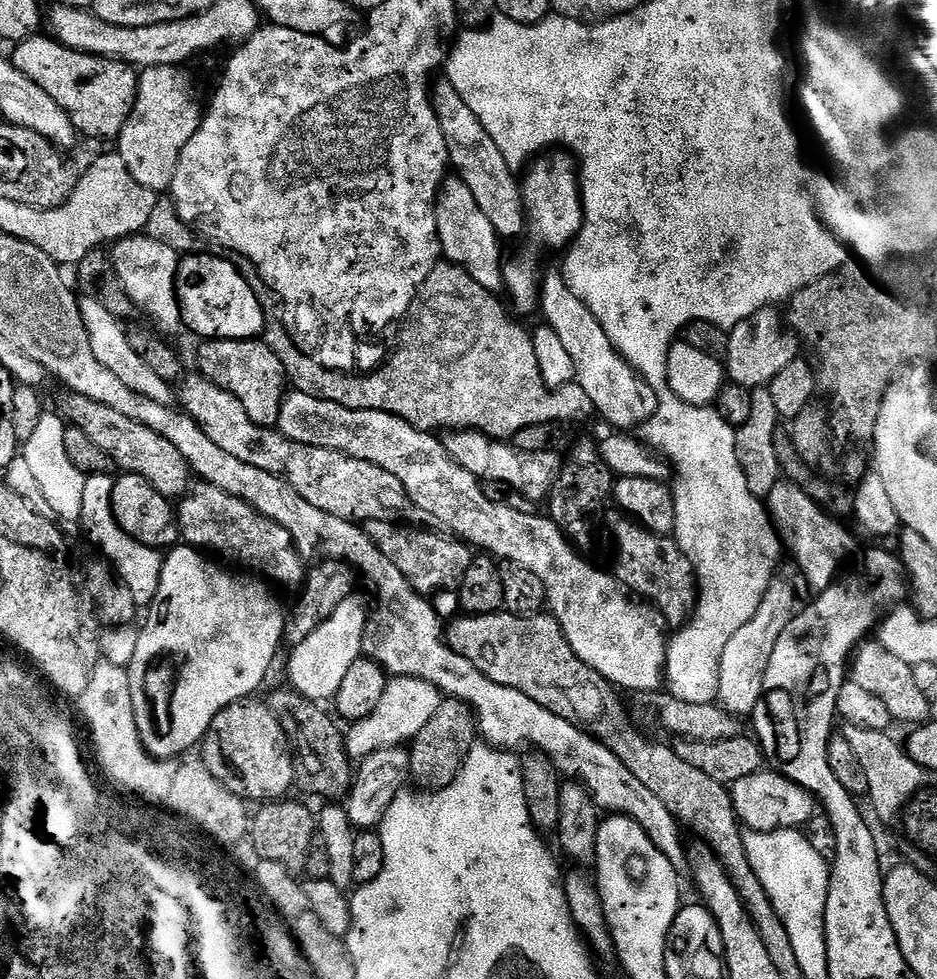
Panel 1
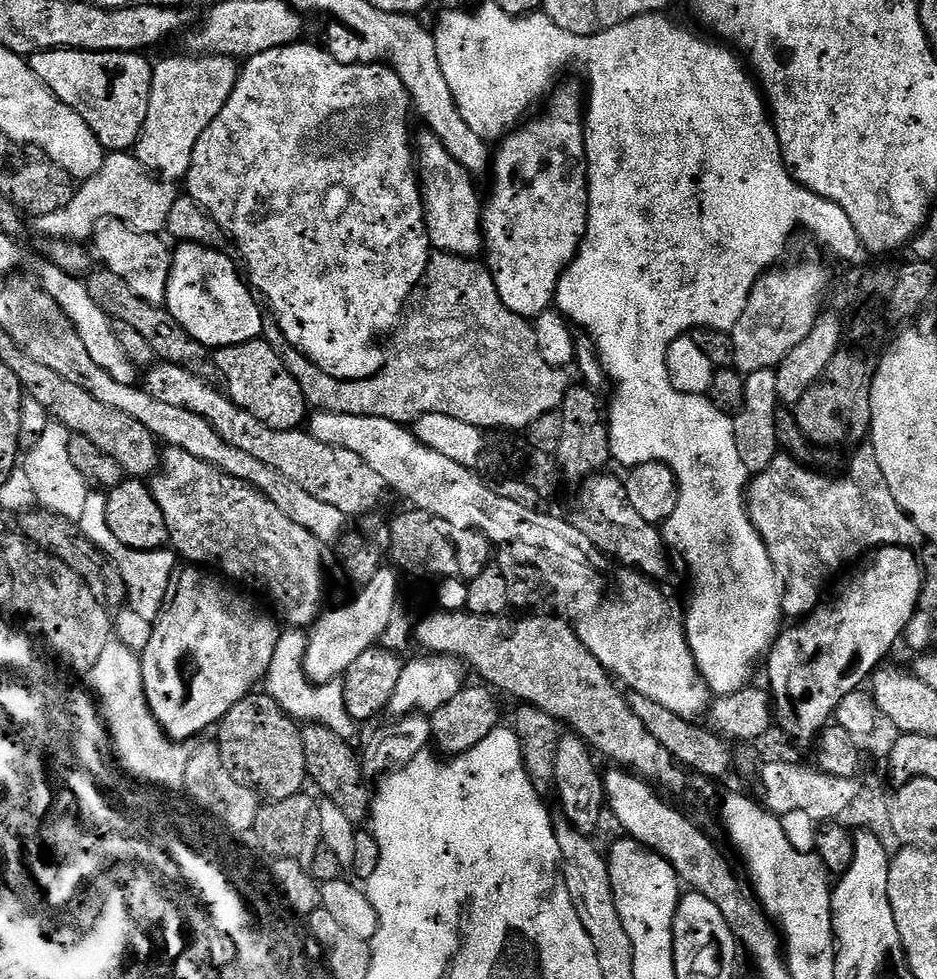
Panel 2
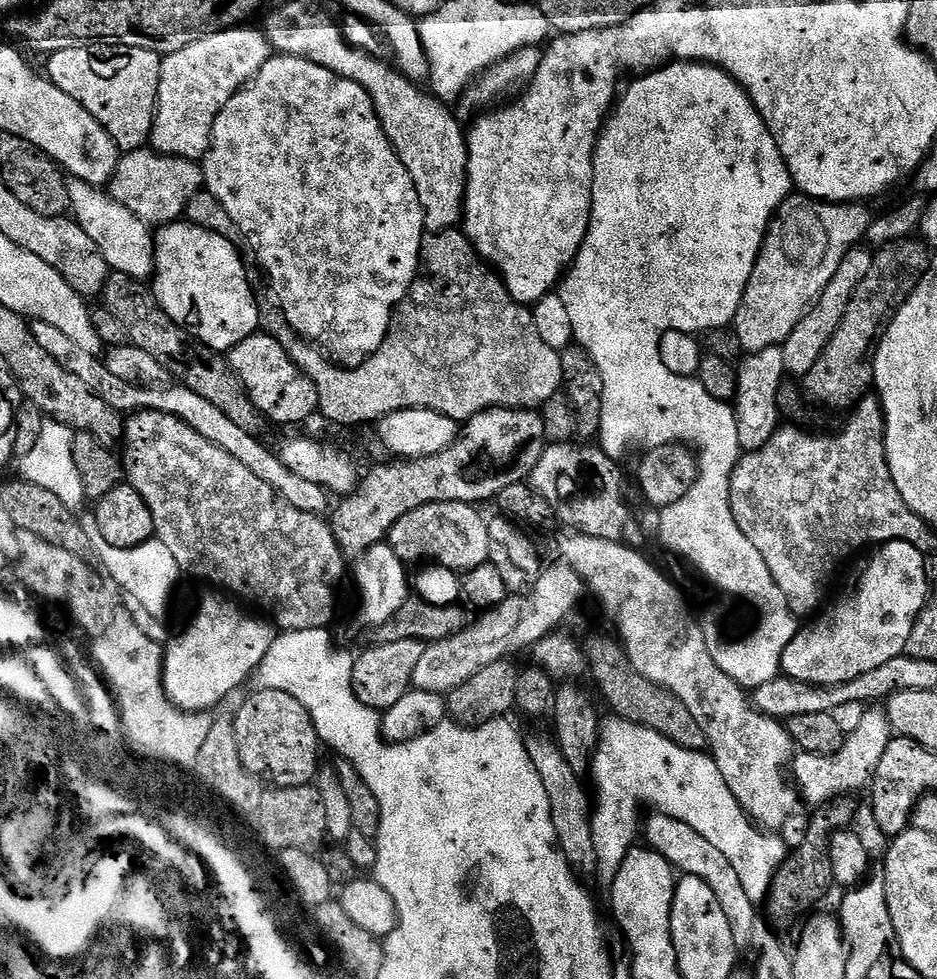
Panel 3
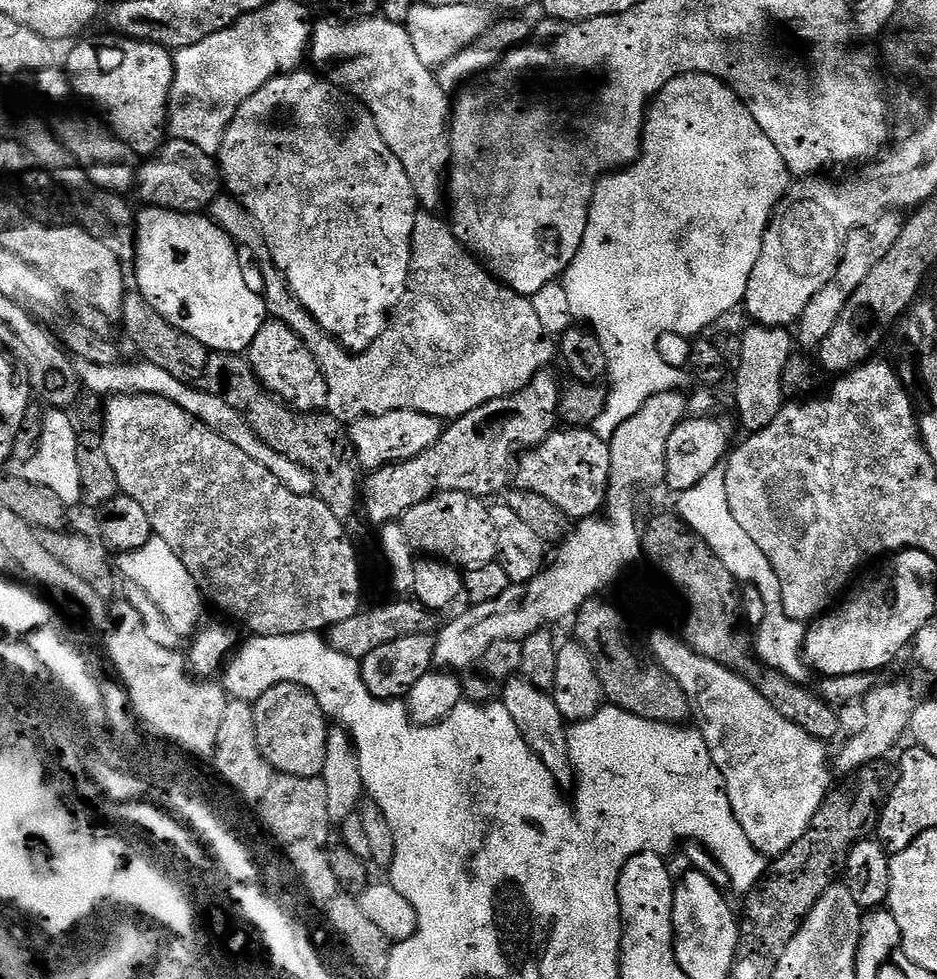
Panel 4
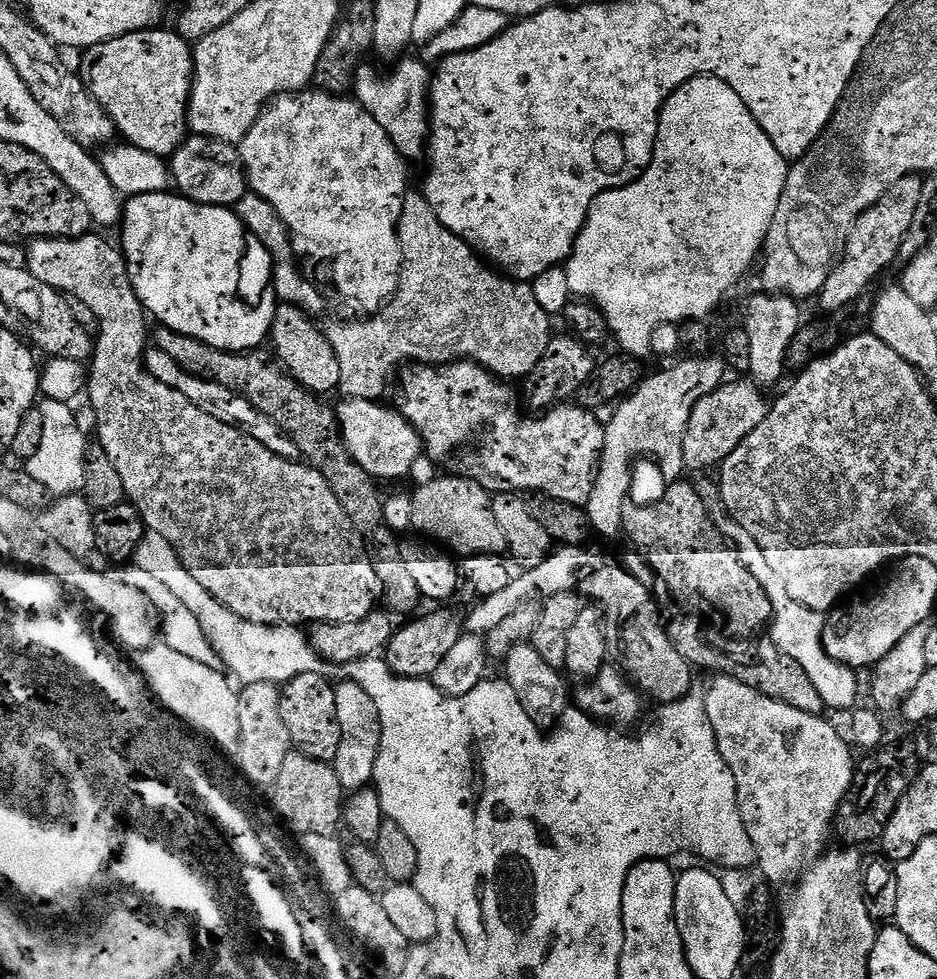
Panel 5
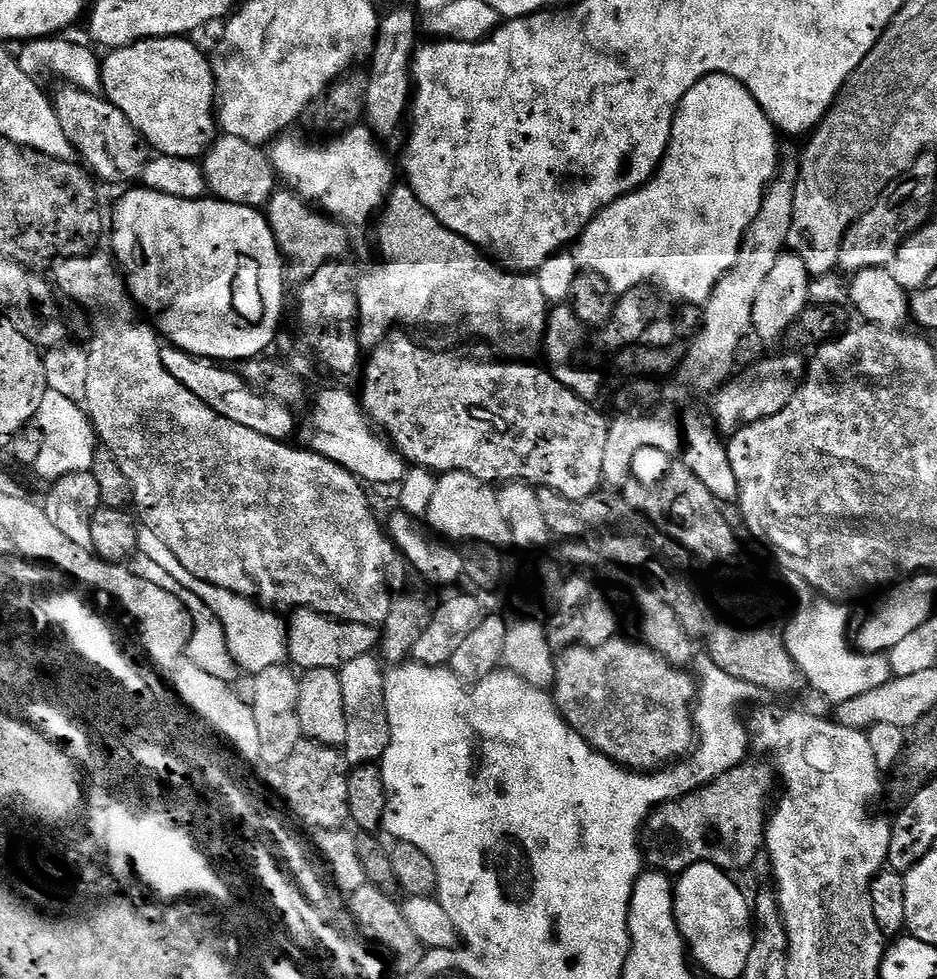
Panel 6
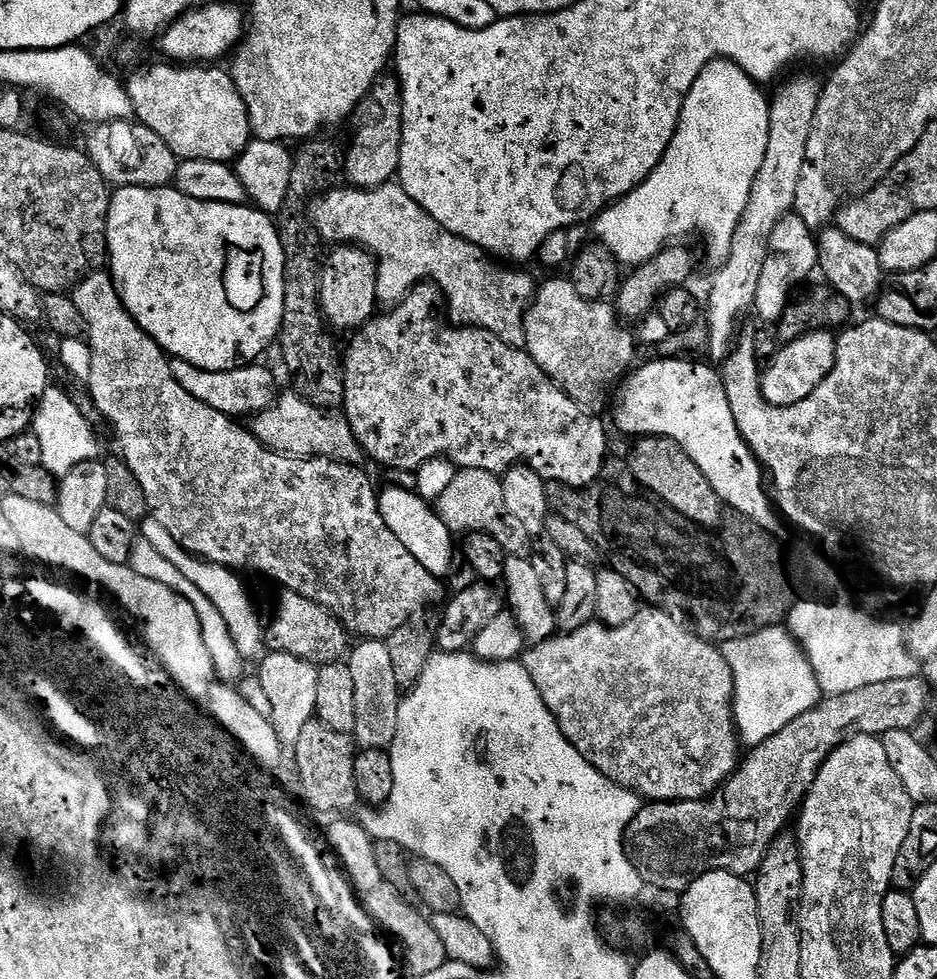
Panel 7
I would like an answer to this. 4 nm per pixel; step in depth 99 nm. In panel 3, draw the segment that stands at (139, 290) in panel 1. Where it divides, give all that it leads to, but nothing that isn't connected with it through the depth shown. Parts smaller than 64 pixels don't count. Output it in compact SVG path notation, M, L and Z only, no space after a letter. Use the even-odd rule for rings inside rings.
M69 179L68 193L72 203L71 215L76 224L86 230L86 235L94 241L94 246L98 246L109 269L126 274L137 282L151 281L156 271L156 241L153 229L97 185Z

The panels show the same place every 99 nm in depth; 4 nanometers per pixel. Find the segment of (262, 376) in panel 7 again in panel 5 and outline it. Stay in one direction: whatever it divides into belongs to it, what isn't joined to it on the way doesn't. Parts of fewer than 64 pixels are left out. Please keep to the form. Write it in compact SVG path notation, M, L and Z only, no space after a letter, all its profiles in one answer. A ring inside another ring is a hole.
M154 346L145 351L144 369L158 382L170 386L170 390L178 390L178 394L182 394L190 402L194 402L194 406L198 406L198 410L204 410L210 418L218 418L218 422L226 422L226 426L234 426L238 431L245 432L250 438L254 438L259 444L266 446L266 450L270 450L286 460L296 462L301 459L298 446L294 446L292 439L274 421L266 418L266 414L254 410L254 406L250 406L250 402L246 402L246 398L226 390L226 386L218 386L217 383L206 382L202 378L194 378L190 374L186 374L186 370L182 370L182 366L178 366L178 362L174 362L174 358L167 357L166 354L162 354L162 350L158 350Z

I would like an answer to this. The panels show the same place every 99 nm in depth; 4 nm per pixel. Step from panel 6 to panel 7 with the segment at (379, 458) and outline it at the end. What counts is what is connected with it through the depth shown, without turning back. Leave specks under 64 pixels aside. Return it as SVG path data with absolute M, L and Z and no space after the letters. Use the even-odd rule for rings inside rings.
M291 390L281 391L272 407L265 412L256 413L251 421L250 431L260 444L283 456L323 458L353 466L359 465L362 460L360 444L354 438L352 427L343 415L314 406Z

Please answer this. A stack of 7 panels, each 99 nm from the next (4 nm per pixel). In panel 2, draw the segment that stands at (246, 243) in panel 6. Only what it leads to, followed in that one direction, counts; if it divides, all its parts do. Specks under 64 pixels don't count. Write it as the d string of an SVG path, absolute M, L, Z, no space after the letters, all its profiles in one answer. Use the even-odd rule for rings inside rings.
M181 243L177 248L180 249L172 252L170 278L166 290L166 307L168 313L184 327L186 334L190 334L195 340L202 342L209 350L261 339L265 313L260 312L259 306L256 305L257 297L254 295L253 289L246 283L237 261L235 259L232 261L220 248L207 248L201 244L185 243Z

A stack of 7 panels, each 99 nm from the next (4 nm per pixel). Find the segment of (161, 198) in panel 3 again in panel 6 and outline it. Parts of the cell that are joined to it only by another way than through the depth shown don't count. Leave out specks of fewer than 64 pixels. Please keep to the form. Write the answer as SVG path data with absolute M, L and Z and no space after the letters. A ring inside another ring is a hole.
M217 135L202 157L202 167L208 192L215 199L231 204L263 209L278 190L278 177L268 161L267 151L250 142L242 142L237 136Z

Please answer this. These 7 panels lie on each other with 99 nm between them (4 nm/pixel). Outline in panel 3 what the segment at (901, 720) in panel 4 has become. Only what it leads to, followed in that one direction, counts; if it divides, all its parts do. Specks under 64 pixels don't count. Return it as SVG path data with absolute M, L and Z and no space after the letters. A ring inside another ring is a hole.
M872 706L867 709L858 725L858 730L847 733L844 737L844 745L840 752L833 756L819 756L809 752L800 752L794 760L794 784L799 795L804 796L812 803L812 806L823 806L830 800L837 800L840 796L856 794L859 788L867 789L871 785L872 778L878 770L878 762L882 762L882 754L886 754L886 748L890 746L894 735L894 729L887 711Z

